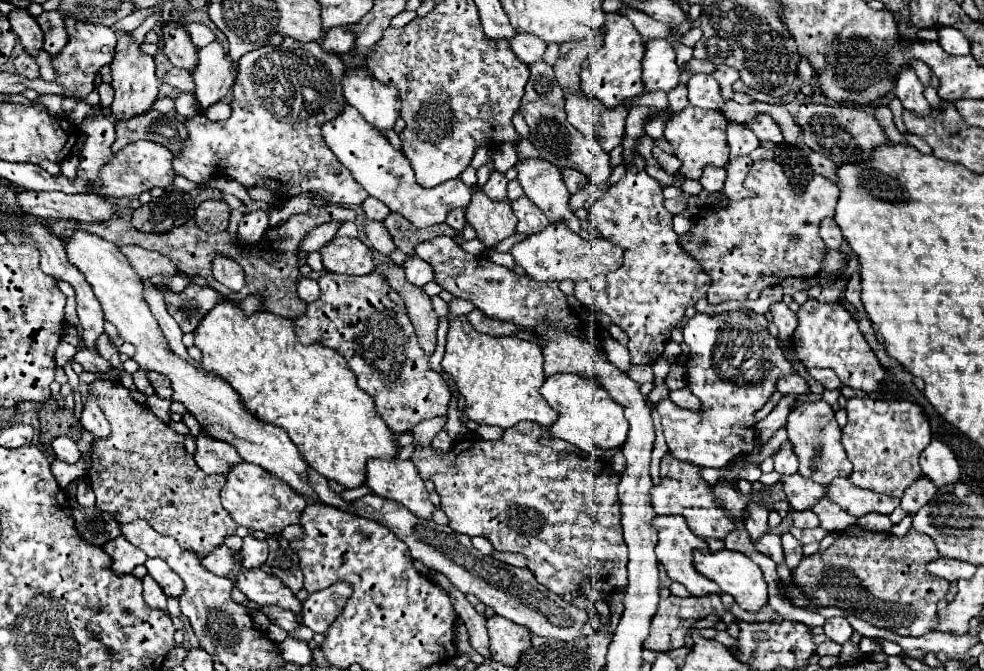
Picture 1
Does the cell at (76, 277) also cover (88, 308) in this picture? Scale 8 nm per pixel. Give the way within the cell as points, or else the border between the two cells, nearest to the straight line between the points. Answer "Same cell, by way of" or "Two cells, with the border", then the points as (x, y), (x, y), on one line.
Same cell, by way of (81, 293)

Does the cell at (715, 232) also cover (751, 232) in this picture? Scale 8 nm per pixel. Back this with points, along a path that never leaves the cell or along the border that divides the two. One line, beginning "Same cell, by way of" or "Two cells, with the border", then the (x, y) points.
Same cell, by way of (715, 230)

